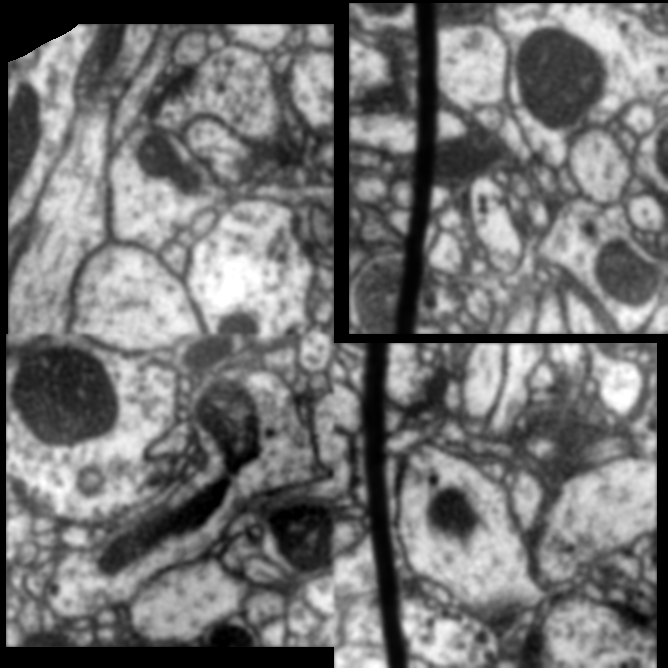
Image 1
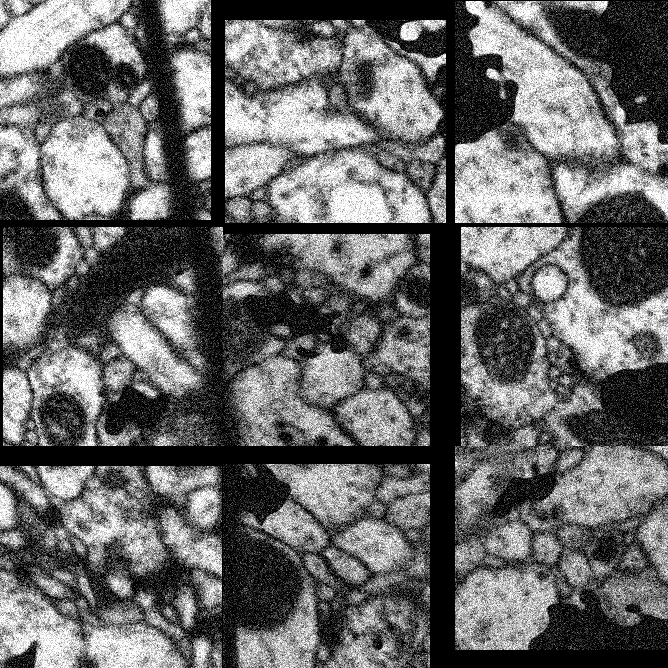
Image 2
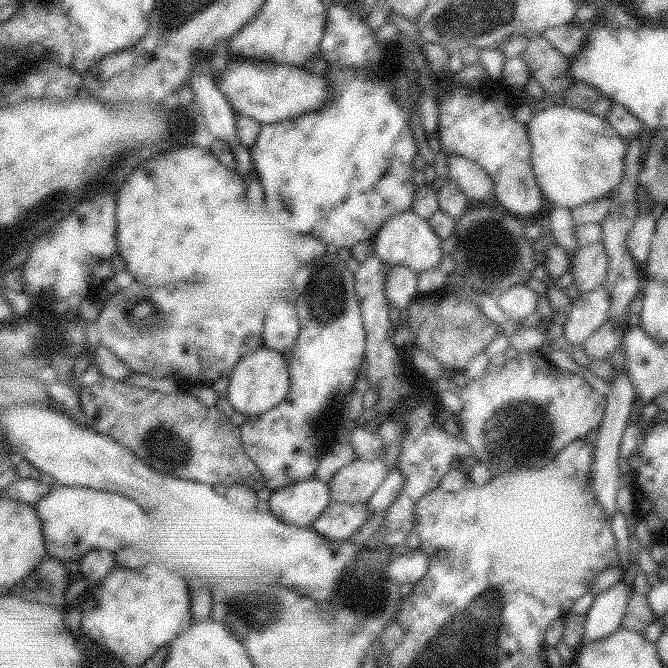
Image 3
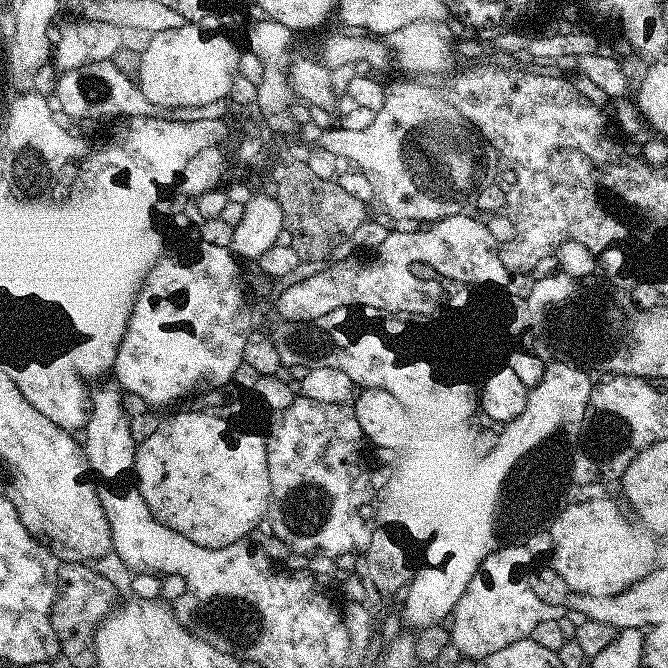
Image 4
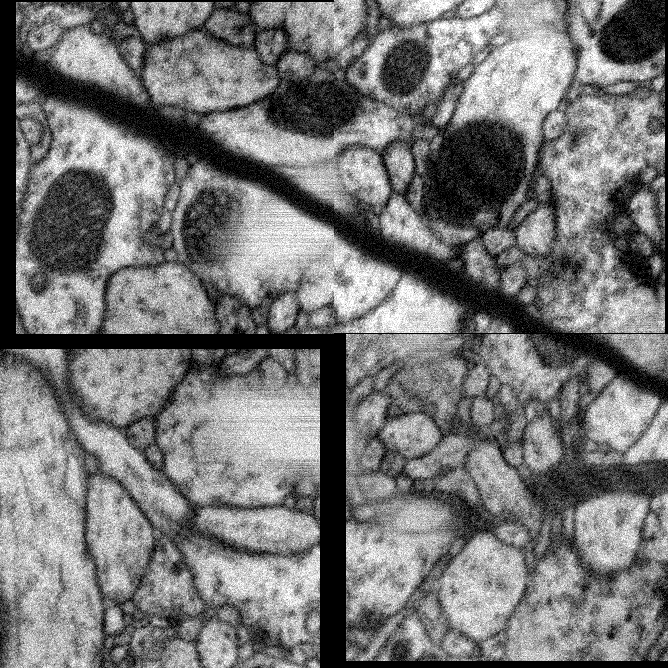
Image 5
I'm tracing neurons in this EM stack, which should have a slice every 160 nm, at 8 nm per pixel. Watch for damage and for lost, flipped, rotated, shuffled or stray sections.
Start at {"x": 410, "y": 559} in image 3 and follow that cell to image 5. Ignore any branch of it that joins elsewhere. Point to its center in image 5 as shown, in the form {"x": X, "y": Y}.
{"x": 536, "y": 234}

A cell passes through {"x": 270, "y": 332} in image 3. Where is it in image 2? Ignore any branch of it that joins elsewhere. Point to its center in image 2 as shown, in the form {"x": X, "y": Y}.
{"x": 330, "y": 374}

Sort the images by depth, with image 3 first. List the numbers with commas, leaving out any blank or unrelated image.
3, 4, 5, 2, 1

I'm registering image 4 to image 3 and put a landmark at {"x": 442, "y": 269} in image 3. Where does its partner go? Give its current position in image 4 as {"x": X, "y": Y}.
{"x": 278, "y": 221}

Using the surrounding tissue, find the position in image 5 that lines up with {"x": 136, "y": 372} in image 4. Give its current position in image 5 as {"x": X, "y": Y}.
{"x": 175, "y": 469}

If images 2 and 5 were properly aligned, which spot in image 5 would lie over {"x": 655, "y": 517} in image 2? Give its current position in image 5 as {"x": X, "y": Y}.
{"x": 170, "y": 22}

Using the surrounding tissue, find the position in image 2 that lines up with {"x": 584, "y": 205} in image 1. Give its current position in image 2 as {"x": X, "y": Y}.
{"x": 60, "y": 360}

